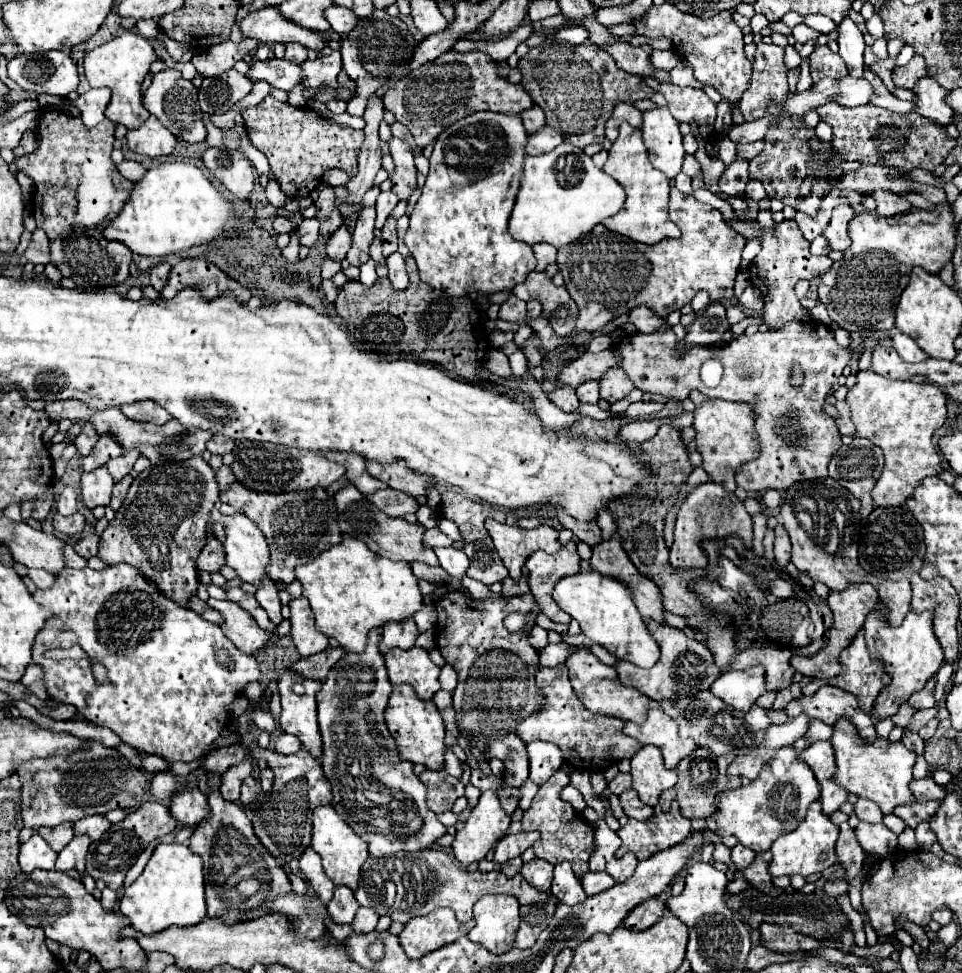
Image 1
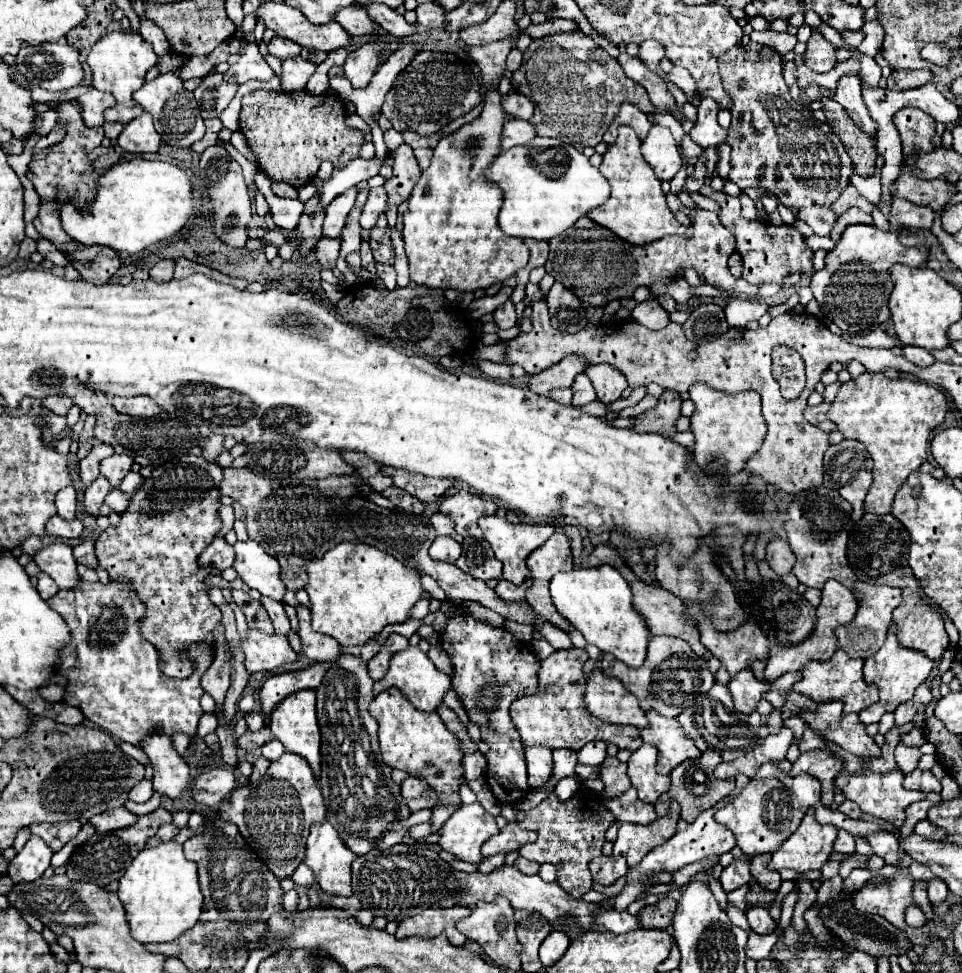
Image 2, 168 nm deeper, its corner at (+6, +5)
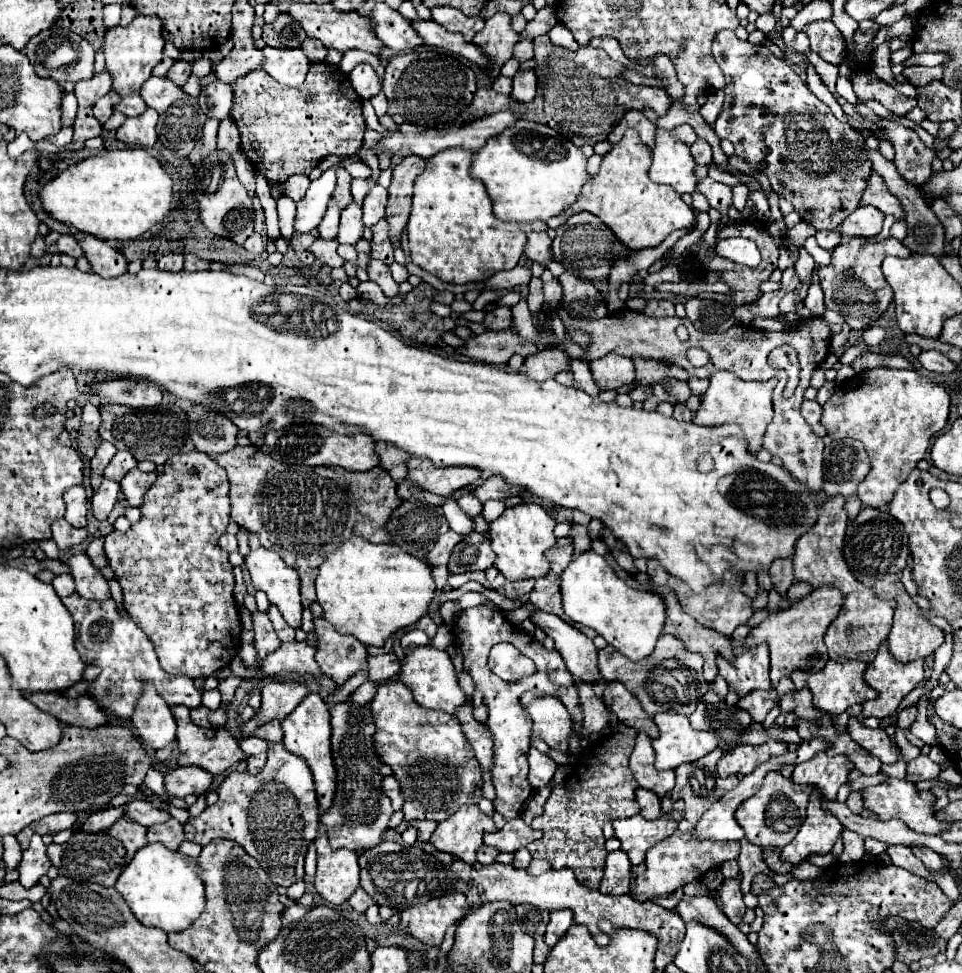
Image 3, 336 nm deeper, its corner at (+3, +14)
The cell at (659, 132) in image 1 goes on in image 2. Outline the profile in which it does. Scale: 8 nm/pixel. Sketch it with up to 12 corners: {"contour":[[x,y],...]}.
{"contour":[[654,124],[642,156],[658,180],[672,180],[682,158],[668,128]]}

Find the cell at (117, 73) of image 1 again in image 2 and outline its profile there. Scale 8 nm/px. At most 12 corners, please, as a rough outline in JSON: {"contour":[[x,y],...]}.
{"contour":[[110,32],[88,54],[92,84],[116,106],[106,122],[138,118],[132,94],[158,56],[138,32]]}

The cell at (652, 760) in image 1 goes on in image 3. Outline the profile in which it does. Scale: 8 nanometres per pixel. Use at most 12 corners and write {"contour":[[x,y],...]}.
{"contour":[[639,731],[629,767],[643,789],[667,795],[675,787],[671,769],[655,769],[651,737]]}

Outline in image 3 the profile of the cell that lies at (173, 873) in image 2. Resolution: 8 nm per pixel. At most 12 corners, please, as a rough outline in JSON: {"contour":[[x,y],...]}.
{"contour":[[147,843],[115,889],[165,933],[205,909],[197,859]]}

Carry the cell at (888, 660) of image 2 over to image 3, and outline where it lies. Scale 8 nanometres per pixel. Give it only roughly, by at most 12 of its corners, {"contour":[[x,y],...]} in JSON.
{"contour":[[879,645],[865,681],[879,697],[865,717],[895,717],[899,703],[923,681],[925,659],[897,661]]}

